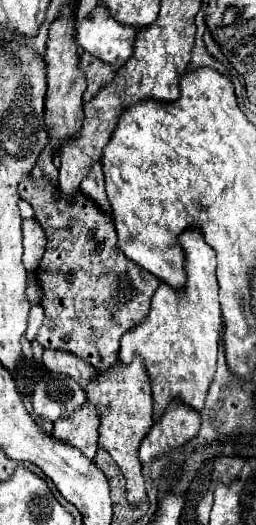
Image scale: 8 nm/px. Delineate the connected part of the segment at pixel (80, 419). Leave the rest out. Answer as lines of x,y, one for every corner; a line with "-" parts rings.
86,402
70,418
60,418
54,424
52,436
78,448
88,460
94,460
98,450
98,414

